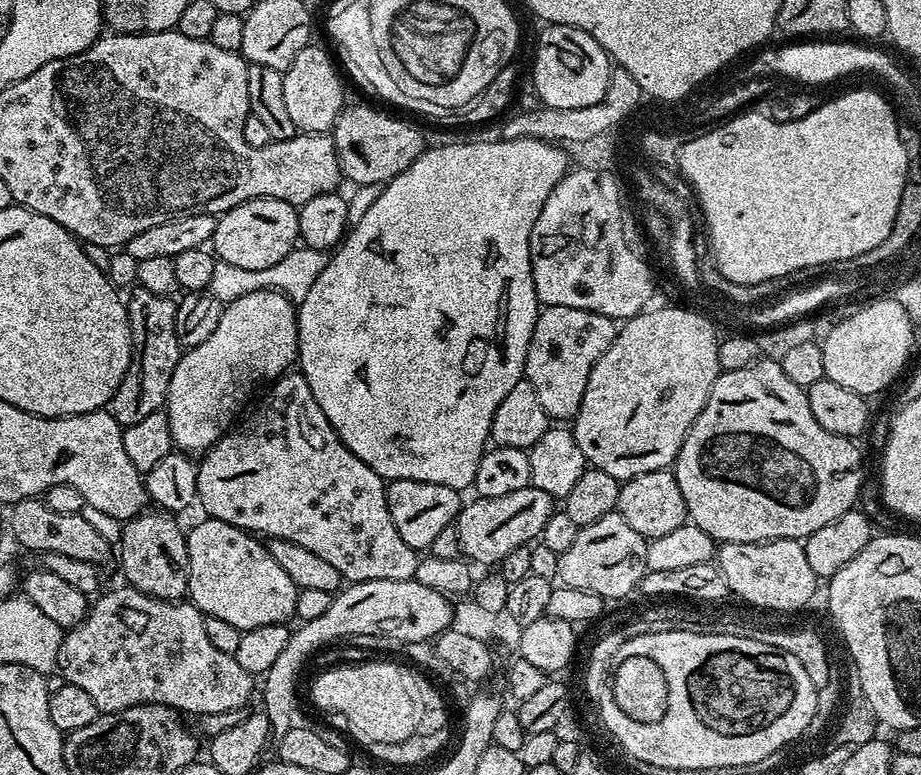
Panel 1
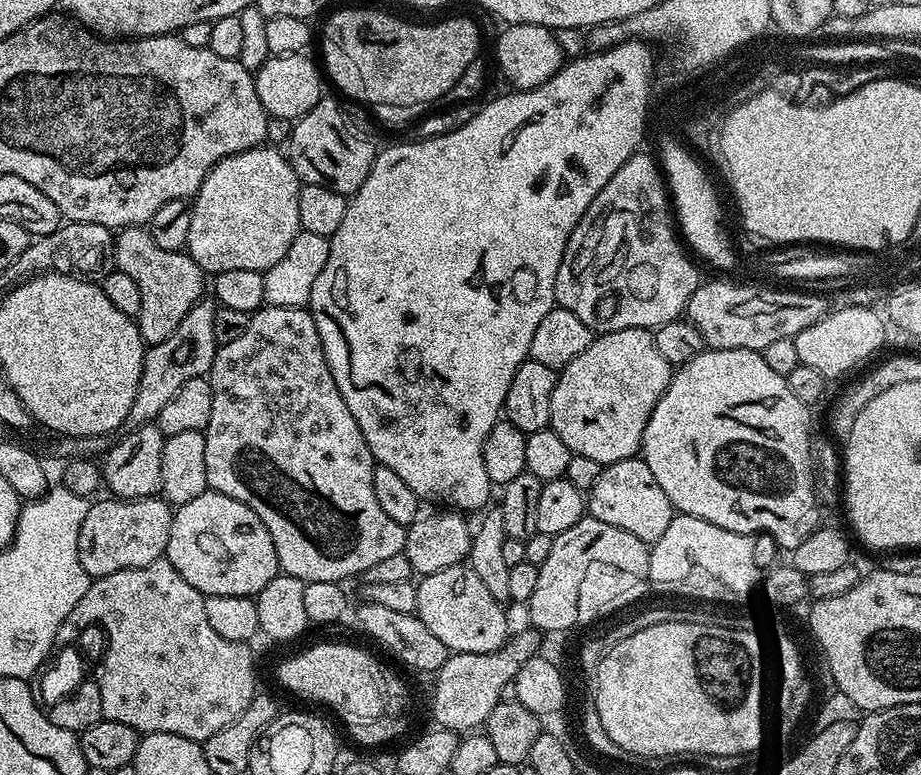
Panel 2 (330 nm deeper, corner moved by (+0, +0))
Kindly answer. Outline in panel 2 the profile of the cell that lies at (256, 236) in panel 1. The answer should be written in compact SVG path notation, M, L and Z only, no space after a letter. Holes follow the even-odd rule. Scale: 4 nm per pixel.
M261 146L251 148L245 152L239 152L233 156L227 156L218 161L210 170L208 177L202 182L199 192L191 201L192 217L190 218L190 238L186 249L192 261L200 267L206 274L215 274L222 270L258 270L265 273L274 262L282 262L282 258L290 250L296 235L302 231L300 219L298 218L298 194L300 193L301 179L292 168L292 163L288 161L287 155L279 147Z

